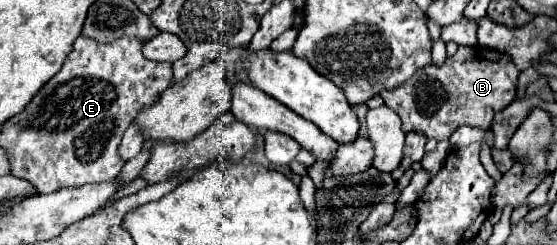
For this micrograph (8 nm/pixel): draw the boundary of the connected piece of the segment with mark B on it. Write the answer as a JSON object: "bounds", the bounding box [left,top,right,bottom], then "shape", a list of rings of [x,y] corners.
{"bounds":[382,46,518,140],"shape":[[[460,46],[454,56],[448,56],[442,66],[426,66],[394,90],[386,90],[382,100],[402,118],[402,130],[420,130],[428,138],[448,140],[460,126],[476,126],[488,130],[494,114],[516,98],[518,68],[510,54],[488,50],[482,46]]]}

